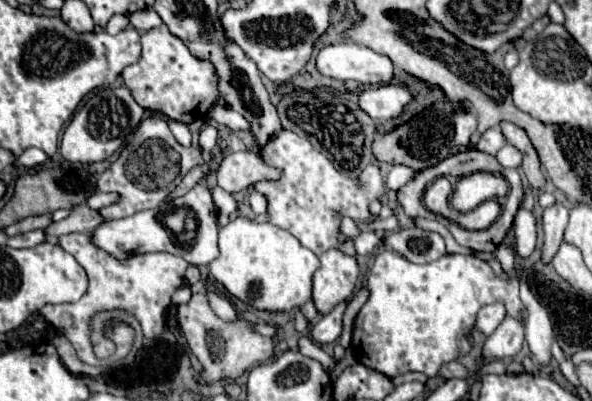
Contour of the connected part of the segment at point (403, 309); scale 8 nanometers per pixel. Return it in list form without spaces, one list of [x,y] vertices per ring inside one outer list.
[[[385,250],[377,254],[373,268],[367,274],[367,288],[369,298],[359,310],[355,324],[353,324],[353,342],[351,350],[355,358],[385,374],[385,376],[401,376],[411,370],[419,370],[427,374],[429,378],[437,376],[439,366],[445,362],[455,360],[461,354],[469,352],[469,340],[467,334],[473,328],[473,320],[481,306],[491,302],[503,302],[505,306],[511,306],[513,312],[523,312],[523,302],[519,300],[519,282],[513,278],[499,278],[489,268],[487,262],[475,258],[475,256],[463,256],[463,254],[449,254],[443,256],[431,264],[413,264],[405,260],[401,254]]]

